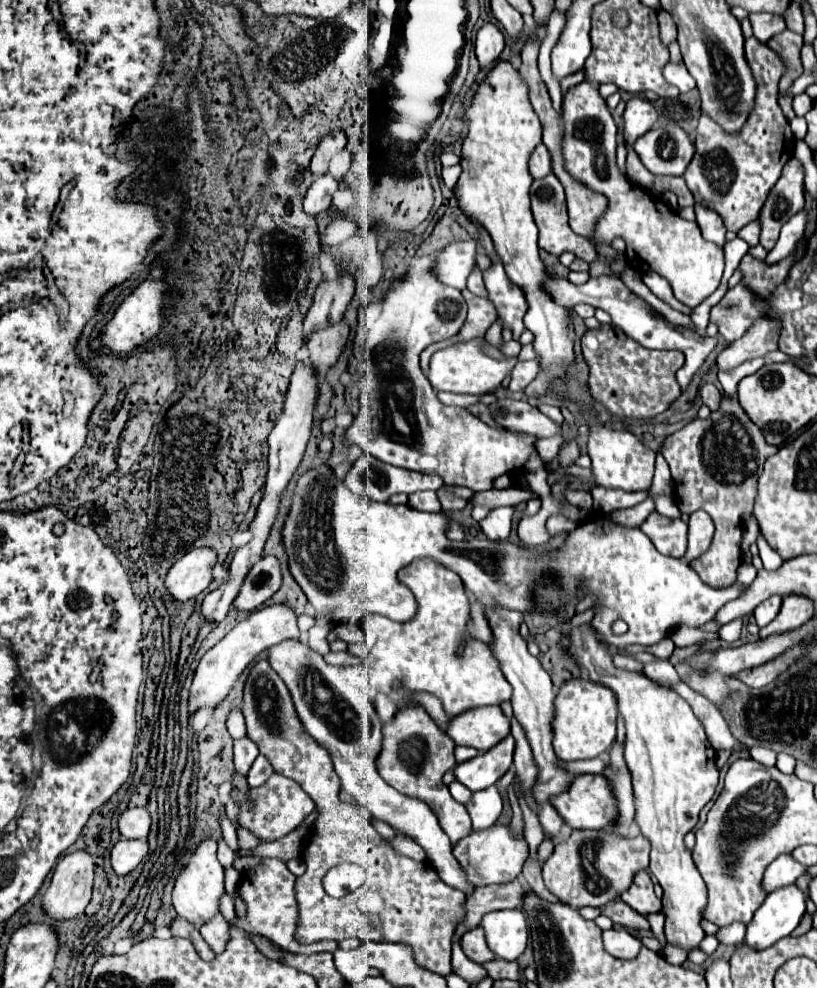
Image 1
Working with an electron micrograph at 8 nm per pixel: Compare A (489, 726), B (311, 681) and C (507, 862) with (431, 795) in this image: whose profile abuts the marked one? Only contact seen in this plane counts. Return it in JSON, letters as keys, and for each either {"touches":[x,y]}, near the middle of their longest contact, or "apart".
{"A":{"touches":[451,737]},"B":{"touches":[407,794]},"C":{"touches":[463,838]}}

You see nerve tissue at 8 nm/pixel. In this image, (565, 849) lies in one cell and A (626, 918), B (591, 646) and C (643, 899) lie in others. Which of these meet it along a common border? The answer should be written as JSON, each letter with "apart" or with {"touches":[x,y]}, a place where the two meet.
{"A":{"touches":[605,902]},"B":{"touches":[650,849]},"C":{"touches":[632,881]}}

